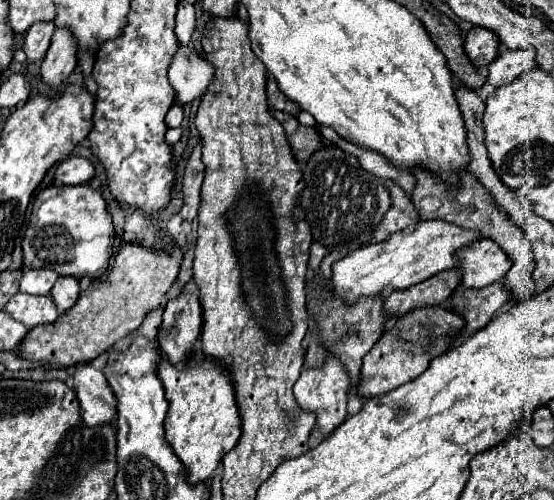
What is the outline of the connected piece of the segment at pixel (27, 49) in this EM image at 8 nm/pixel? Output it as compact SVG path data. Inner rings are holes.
M37 22L27 30L25 44L23 44L23 52L27 54L27 60L33 62L33 60L39 60L45 56L53 32L55 32L53 22Z

